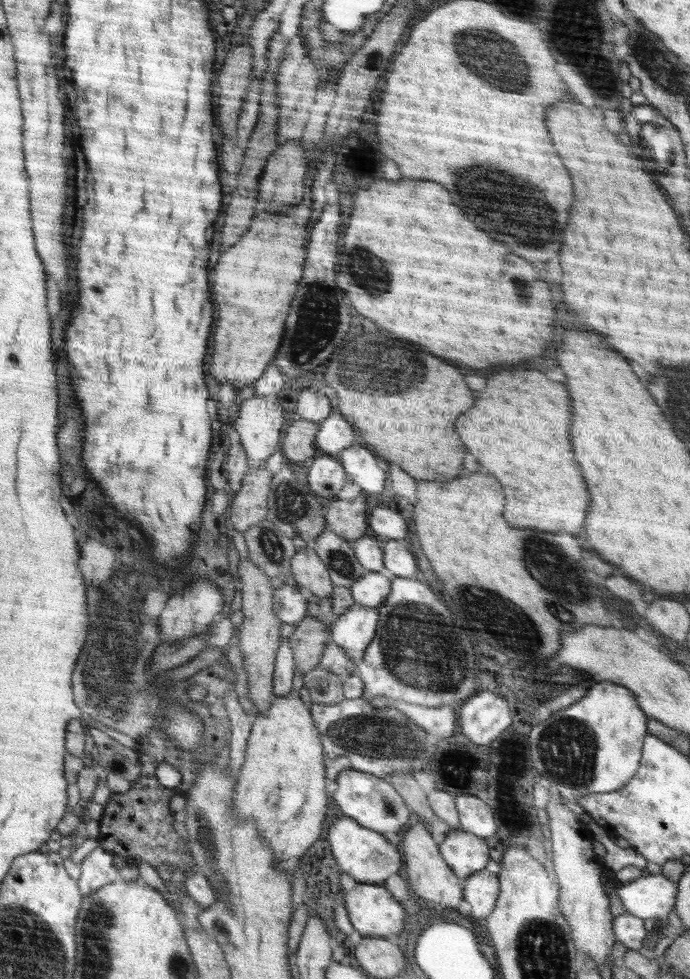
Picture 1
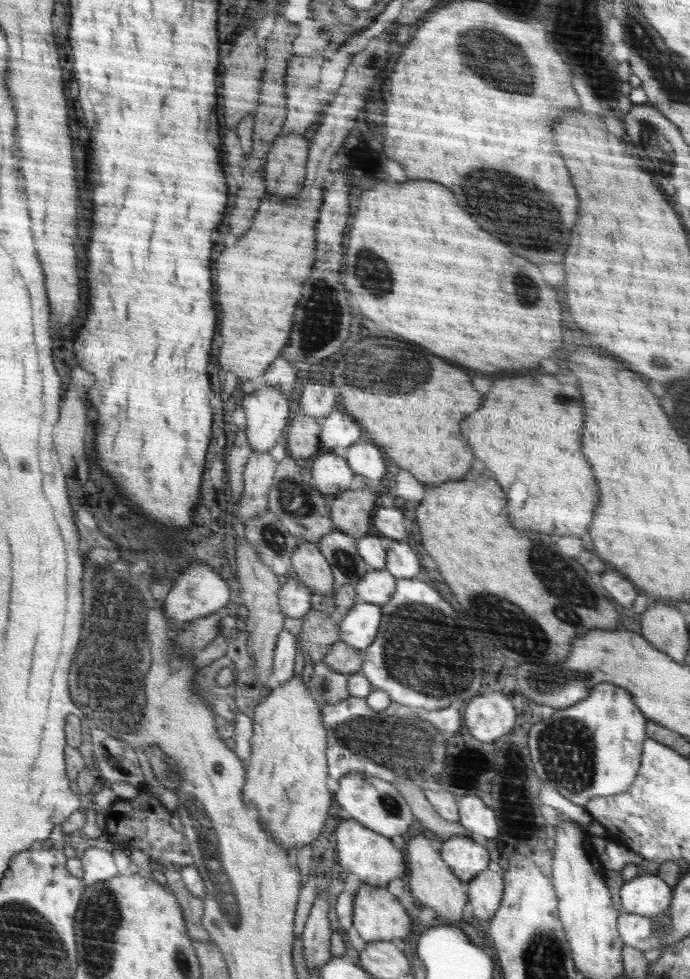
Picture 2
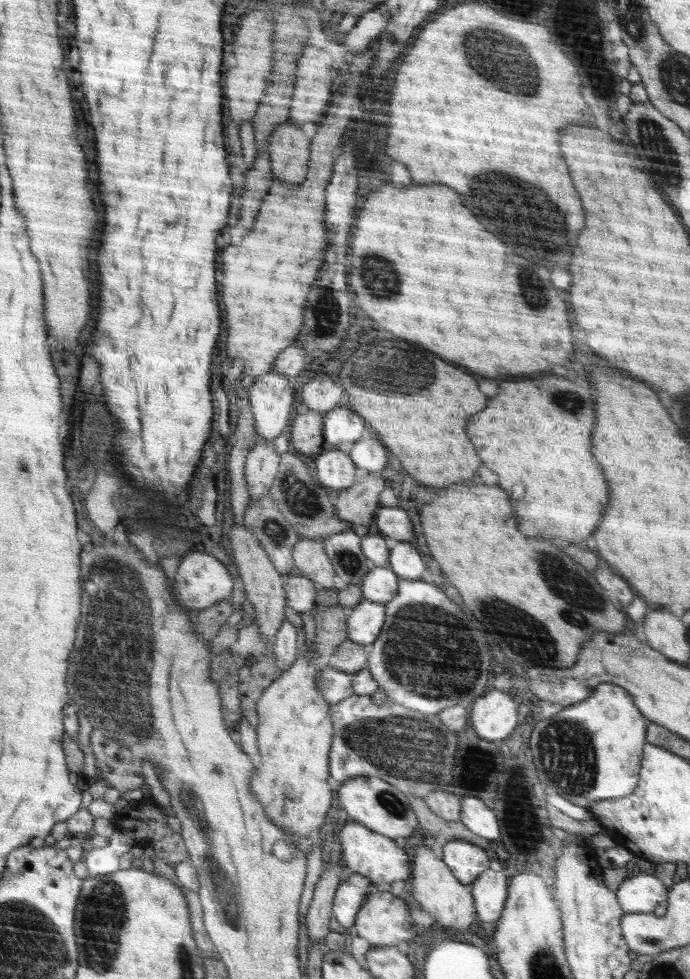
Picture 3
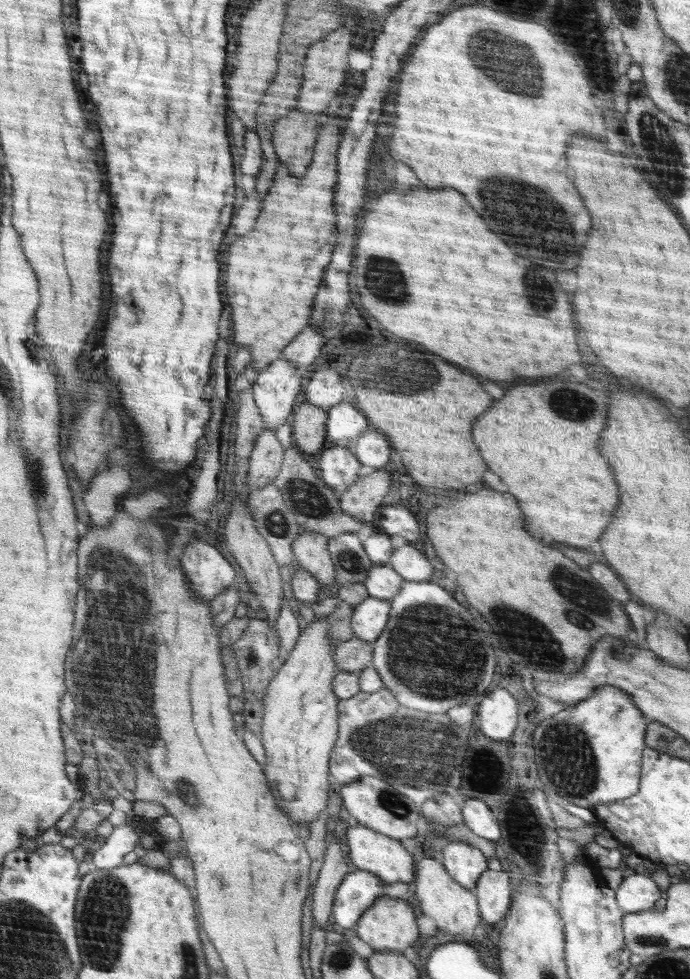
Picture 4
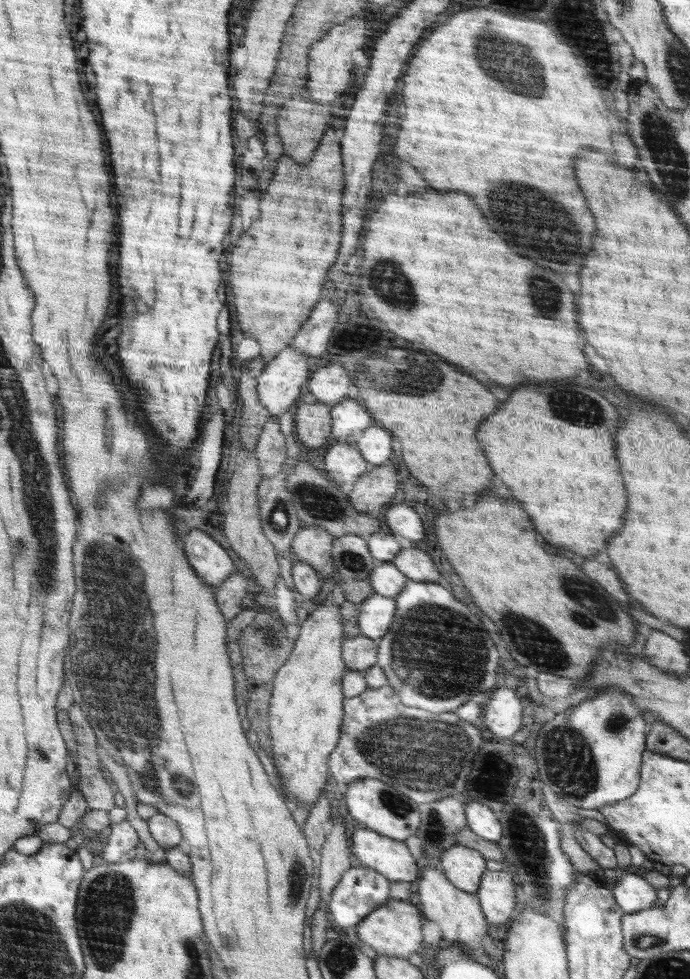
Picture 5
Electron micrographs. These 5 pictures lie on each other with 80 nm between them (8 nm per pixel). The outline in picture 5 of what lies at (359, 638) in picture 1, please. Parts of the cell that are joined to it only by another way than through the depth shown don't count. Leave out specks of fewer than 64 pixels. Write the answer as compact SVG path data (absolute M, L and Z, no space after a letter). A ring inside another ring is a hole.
M374 593L360 604L357 627L362 635L371 638L384 637L396 617L396 598Z

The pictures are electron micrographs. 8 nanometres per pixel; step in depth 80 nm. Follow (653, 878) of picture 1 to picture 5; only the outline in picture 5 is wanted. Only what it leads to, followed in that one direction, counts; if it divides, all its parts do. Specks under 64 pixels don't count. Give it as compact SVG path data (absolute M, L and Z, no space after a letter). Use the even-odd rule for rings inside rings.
M622 872L615 885L611 886L614 898L624 915L653 908L657 900L656 891L646 878L638 872Z

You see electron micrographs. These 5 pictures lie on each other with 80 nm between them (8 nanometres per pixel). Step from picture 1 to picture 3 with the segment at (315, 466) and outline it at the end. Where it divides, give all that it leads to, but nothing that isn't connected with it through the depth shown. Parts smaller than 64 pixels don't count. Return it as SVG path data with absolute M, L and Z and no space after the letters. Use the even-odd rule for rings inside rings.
M334 448L328 452L322 452L316 460L315 477L325 488L335 491L349 489L354 485L356 466L350 459L347 448Z

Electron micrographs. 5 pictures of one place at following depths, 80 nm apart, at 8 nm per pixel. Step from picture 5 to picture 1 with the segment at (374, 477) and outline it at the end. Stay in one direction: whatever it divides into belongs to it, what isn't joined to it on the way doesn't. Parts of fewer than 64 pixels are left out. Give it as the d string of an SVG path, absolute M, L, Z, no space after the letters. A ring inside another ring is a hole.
M362 493L354 499L336 498L325 512L325 530L346 540L358 540L368 530L366 516L366 495Z

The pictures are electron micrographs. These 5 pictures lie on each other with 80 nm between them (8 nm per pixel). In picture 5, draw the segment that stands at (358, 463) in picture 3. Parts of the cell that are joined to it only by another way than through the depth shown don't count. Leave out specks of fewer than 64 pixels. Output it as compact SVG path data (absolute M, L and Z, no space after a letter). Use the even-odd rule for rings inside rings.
M370 425L370 428L363 430L356 446L361 451L362 456L365 457L366 462L370 462L374 466L380 466L392 454L390 442L392 442L392 438L384 428Z

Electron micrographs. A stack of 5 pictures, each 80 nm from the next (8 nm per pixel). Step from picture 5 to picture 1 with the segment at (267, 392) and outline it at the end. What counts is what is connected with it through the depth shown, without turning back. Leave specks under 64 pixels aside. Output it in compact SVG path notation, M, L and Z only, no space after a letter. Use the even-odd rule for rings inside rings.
M268 396L251 397L242 401L232 416L249 468L261 468L280 444L284 414L280 406L268 404L270 401Z

